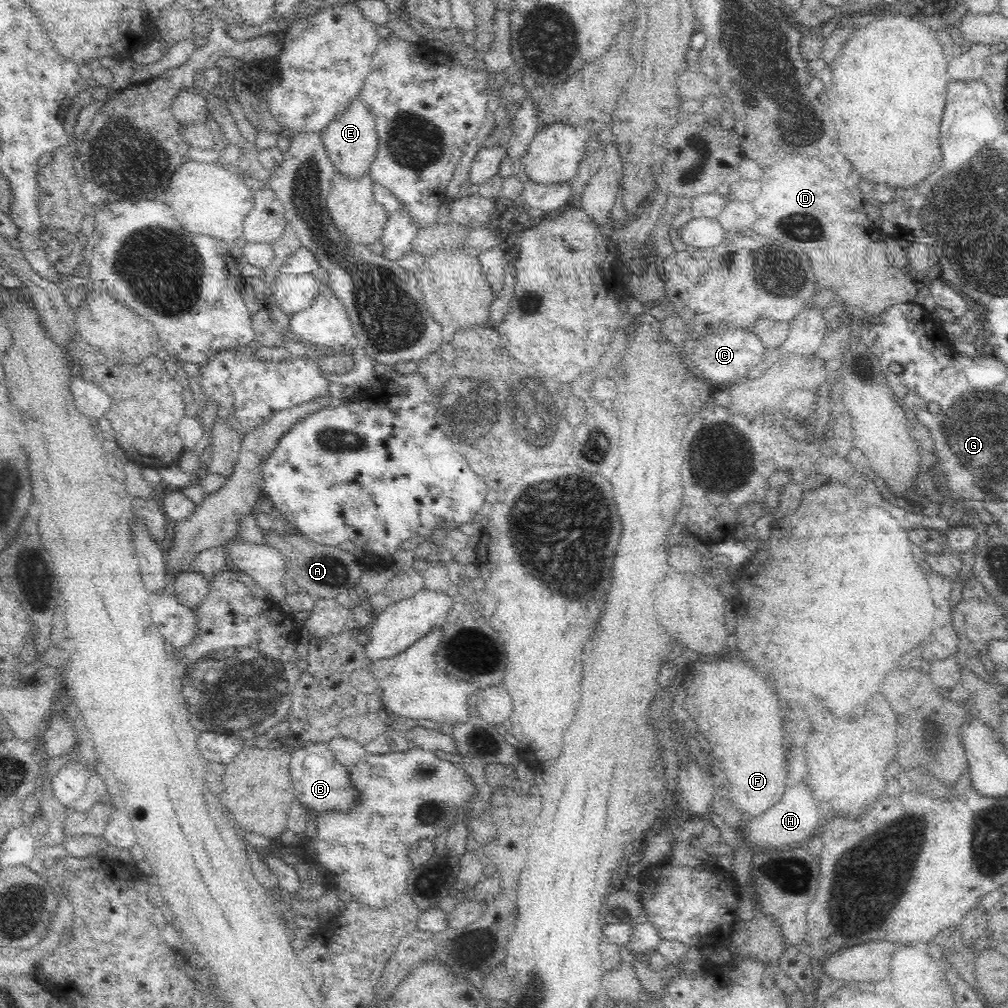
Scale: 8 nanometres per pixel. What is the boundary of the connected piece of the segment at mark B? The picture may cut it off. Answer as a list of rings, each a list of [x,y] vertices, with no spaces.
[[[303,744],[293,750],[289,762],[296,799],[315,816],[328,811],[349,811],[357,803],[359,792],[351,783],[348,766],[336,760],[328,744]]]

